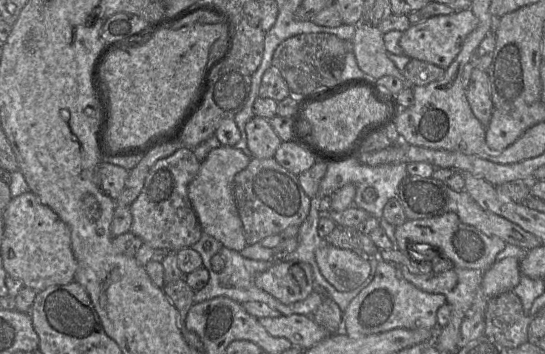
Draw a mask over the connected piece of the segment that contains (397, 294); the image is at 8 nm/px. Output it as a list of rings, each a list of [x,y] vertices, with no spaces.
[[[379,258],[373,280],[343,312],[342,331],[351,337],[362,337],[397,328],[438,329],[436,314],[444,304],[443,294],[422,291],[405,280],[394,265]]]

